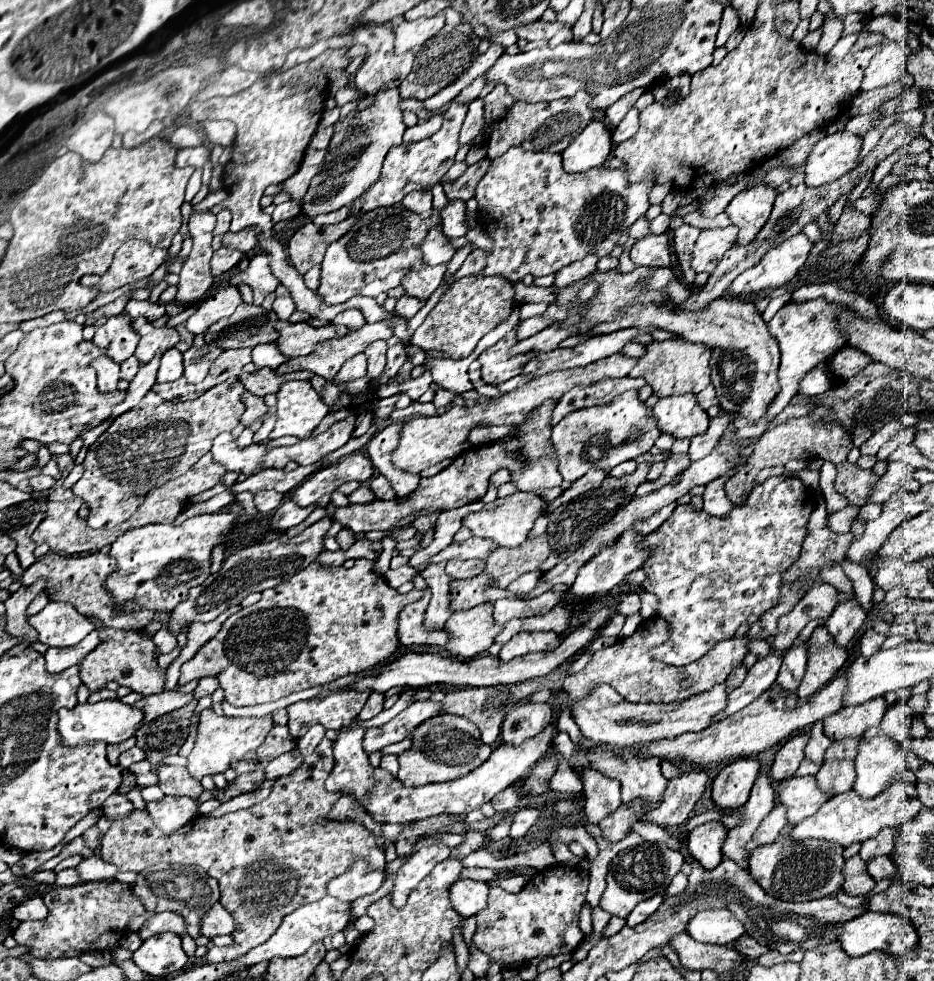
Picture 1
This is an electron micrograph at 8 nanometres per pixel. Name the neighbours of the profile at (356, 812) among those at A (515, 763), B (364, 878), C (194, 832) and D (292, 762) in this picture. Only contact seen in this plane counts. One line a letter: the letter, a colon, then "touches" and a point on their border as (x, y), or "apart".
A: touches (361, 808)
B: apart
C: touches (350, 820)
D: apart

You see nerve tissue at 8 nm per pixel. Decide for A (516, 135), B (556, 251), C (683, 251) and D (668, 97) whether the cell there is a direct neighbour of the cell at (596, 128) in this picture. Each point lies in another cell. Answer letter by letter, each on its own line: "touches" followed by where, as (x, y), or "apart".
A: touches (578, 135)
B: touches (577, 172)
C: apart
D: apart

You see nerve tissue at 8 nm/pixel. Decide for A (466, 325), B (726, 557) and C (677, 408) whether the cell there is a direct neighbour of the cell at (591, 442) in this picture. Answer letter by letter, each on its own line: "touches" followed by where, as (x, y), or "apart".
A: apart
B: apart
C: touches (656, 421)

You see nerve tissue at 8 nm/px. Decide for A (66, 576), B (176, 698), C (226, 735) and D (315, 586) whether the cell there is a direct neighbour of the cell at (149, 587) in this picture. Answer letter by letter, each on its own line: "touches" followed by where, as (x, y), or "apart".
A: touches (108, 577)
B: apart
C: apart
D: apart

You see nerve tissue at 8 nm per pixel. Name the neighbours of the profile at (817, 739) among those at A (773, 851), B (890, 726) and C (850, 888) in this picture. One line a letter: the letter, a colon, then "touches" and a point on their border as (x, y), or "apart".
A: apart
B: apart
C: apart

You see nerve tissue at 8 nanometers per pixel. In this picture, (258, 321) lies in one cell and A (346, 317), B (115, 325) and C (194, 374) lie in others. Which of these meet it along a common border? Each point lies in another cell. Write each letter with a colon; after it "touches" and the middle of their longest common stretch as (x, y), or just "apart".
A: apart
B: apart
C: touches (212, 343)

